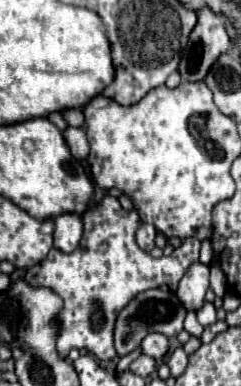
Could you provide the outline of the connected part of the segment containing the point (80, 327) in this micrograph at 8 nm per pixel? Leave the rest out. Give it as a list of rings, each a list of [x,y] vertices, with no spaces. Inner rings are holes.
[[[105,196],[99,206],[93,206],[83,216],[83,238],[75,252],[63,254],[55,248],[49,256],[27,270],[25,282],[35,288],[51,288],[63,298],[63,308],[57,316],[57,354],[67,358],[71,348],[85,348],[99,360],[113,358],[113,324],[117,312],[137,296],[137,292],[149,288],[175,290],[187,268],[199,260],[197,238],[187,238],[171,256],[151,258],[135,242],[135,232],[141,224],[137,210],[123,210],[115,196]]]

